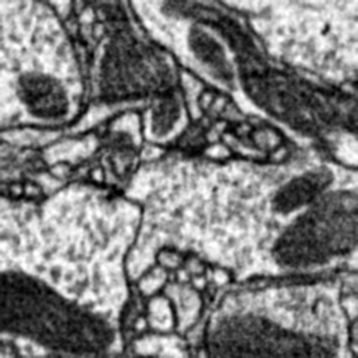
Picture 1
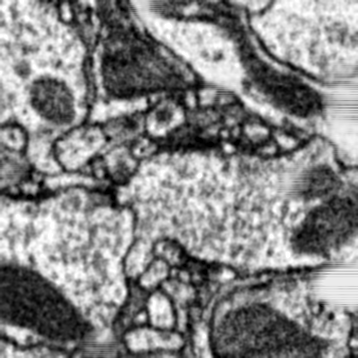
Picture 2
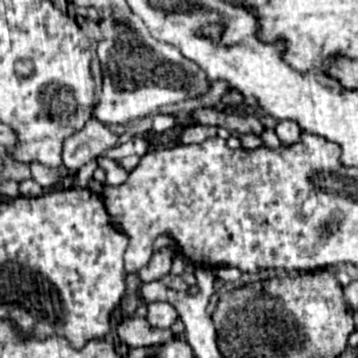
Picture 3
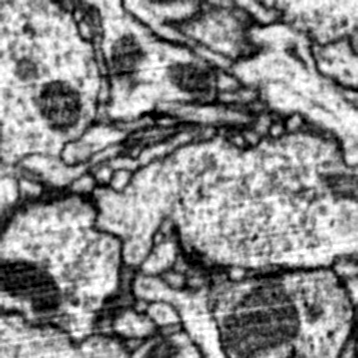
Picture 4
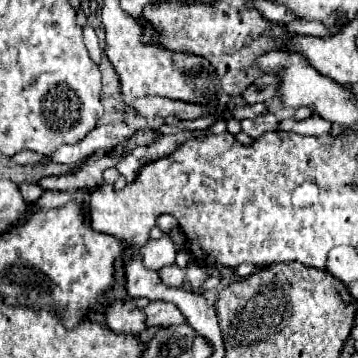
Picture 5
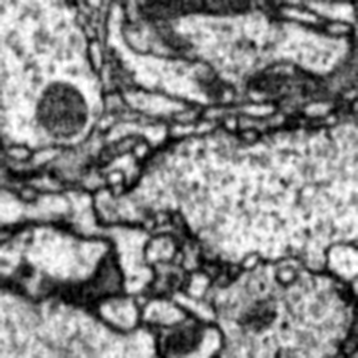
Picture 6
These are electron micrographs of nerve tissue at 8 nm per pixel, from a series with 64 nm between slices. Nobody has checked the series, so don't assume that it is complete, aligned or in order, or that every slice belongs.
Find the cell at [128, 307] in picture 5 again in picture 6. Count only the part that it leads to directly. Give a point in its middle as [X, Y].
[122, 312]

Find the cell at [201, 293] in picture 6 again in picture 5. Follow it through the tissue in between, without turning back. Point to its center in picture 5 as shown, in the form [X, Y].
[197, 275]

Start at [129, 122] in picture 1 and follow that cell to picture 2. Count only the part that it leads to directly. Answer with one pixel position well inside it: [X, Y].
[121, 165]

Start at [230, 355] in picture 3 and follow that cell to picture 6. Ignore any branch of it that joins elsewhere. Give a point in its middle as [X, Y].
[279, 330]

